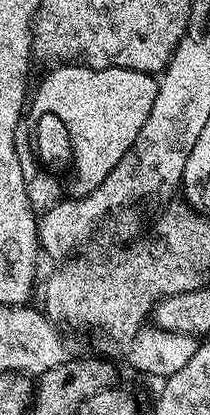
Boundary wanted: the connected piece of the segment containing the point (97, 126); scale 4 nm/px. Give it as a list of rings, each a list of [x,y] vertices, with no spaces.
[[[63,62],[52,67],[51,72],[39,84],[39,89],[34,89],[33,99],[43,102],[45,106],[54,106],[55,113],[60,122],[70,126],[71,137],[68,138],[70,146],[74,149],[74,161],[77,162],[77,180],[70,182],[69,188],[75,196],[84,196],[97,186],[101,186],[103,176],[121,162],[125,150],[137,138],[145,118],[149,118],[149,110],[155,97],[156,81],[149,78],[146,72],[134,72],[128,68],[88,68],[86,64]]]

